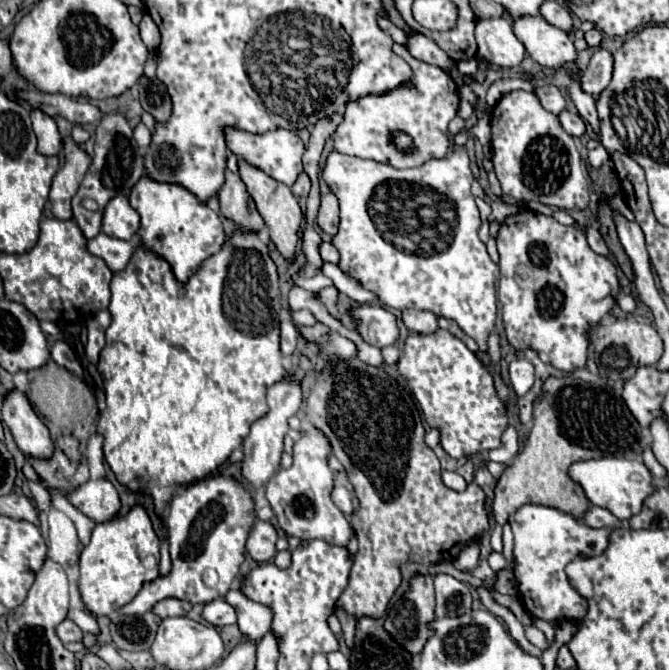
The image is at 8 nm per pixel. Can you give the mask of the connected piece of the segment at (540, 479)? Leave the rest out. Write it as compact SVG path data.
M552 376L544 382L542 398L536 398L534 404L534 426L528 442L514 462L506 466L496 486L492 510L498 524L504 524L510 514L528 502L554 506L572 516L582 516L590 502L582 492L582 486L570 480L570 464L602 456L626 458L638 448L638 422L624 400L610 388L602 388L600 394L600 388L576 376Z

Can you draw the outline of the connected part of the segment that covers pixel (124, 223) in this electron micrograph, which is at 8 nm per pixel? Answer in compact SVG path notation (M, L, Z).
M114 196L106 208L104 208L104 218L102 218L102 232L120 238L120 240L132 240L136 230L140 228L140 216L138 212L130 206L126 196Z

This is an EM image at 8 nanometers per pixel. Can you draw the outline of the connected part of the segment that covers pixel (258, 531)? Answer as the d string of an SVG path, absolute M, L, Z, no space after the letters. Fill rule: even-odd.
M256 522L246 540L246 552L256 562L268 562L276 554L276 530L268 522Z

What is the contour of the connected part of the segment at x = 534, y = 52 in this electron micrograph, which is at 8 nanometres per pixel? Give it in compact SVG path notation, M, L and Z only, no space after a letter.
M520 16L514 20L514 34L524 44L526 52L546 68L560 68L576 60L576 48L566 32L554 28L542 16Z

